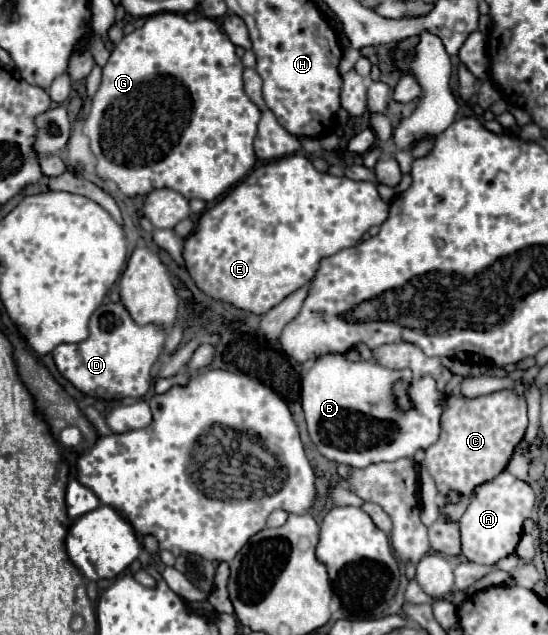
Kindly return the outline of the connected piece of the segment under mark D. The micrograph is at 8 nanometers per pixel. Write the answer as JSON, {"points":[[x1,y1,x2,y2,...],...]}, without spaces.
{"points":[[105,302,91,316,89,338,83,342,77,342,77,344,59,344,53,350,53,360,55,360,61,376,65,376,77,390,81,390,87,396,93,396,99,400,121,400,125,396,143,398,153,384,151,368,163,354,165,340,167,340,167,332,163,326,159,326,159,324,139,326,121,302]]}

